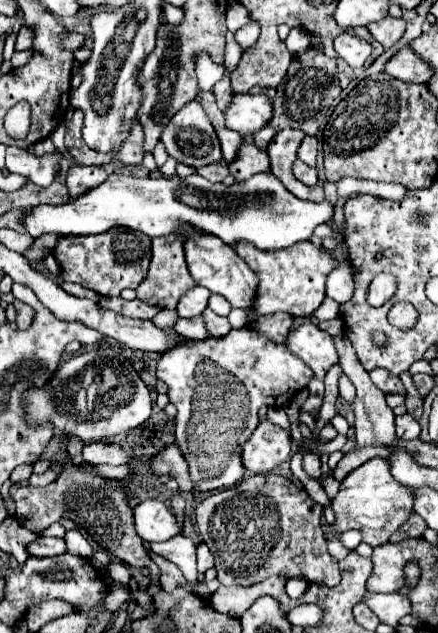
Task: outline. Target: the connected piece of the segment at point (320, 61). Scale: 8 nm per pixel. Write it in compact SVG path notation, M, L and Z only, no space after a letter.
M309 48L301 56L295 56L291 62L291 68L287 70L287 76L283 82L271 90L263 90L273 100L273 118L271 122L255 134L255 144L259 148L267 148L273 134L277 134L283 128L299 128L305 134L317 134L319 126L323 124L327 110L331 108L331 102L339 96L339 80L337 80L337 62L333 58L327 58L323 52Z

